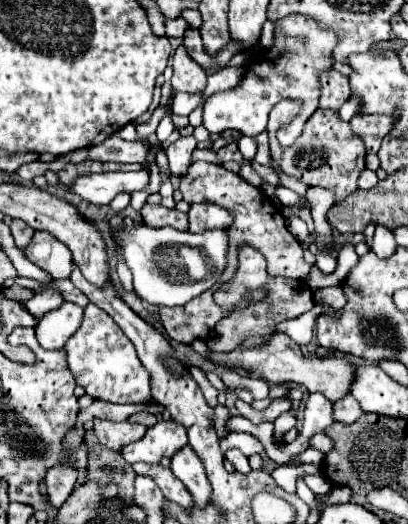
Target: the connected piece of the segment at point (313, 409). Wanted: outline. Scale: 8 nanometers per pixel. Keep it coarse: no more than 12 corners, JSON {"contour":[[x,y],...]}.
{"contour":[[310,394],[298,438],[286,450],[268,454],[278,464],[306,446],[316,432],[334,424],[332,402],[324,394]]}

